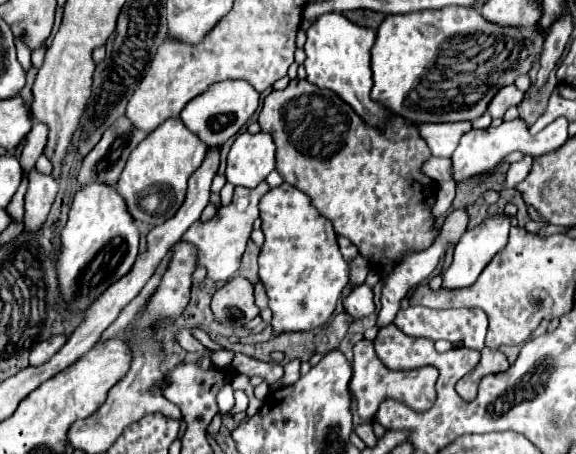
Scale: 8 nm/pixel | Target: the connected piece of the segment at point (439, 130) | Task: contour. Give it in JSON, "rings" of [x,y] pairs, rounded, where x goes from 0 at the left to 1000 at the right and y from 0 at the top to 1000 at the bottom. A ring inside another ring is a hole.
{"rings":[[[814,267],[800,271],[724,271],[727,297],[741,311],[755,346],[783,346],[797,306],[818,284]]]}

